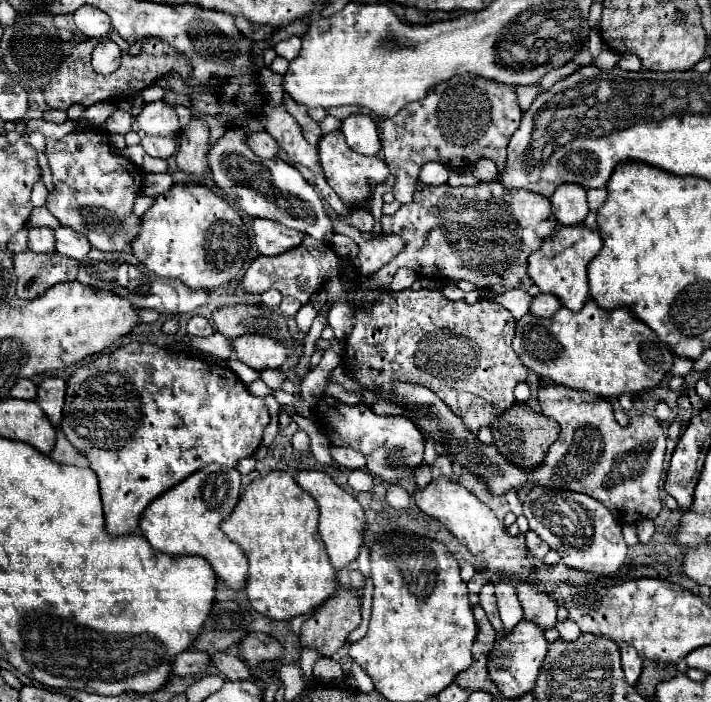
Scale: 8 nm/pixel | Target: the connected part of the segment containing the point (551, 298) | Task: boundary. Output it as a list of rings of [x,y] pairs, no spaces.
[[[540,293],[538,297],[534,297],[532,305],[530,305],[530,311],[538,317],[552,317],[558,309],[562,307],[560,299],[556,295],[550,295],[550,293]]]

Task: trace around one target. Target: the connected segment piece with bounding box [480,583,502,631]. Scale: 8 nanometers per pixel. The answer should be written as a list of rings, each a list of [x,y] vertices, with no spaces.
[[[486,583],[480,591],[480,607],[486,611],[486,617],[490,619],[492,627],[496,631],[502,631],[502,623],[500,623],[500,617],[498,617],[498,611],[496,611],[496,595],[494,595],[494,585],[496,583]]]

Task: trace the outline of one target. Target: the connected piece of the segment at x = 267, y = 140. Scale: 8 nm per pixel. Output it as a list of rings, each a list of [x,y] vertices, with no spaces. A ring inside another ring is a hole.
[[[252,133],[248,135],[248,145],[252,147],[252,151],[262,157],[262,159],[276,159],[278,157],[278,143],[276,139],[272,139],[272,135],[264,133]]]

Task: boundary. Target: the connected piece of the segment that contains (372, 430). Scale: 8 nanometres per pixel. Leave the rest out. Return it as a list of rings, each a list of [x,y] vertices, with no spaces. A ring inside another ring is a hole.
[[[322,397],[318,401],[318,405],[314,407],[314,421],[320,427],[344,427],[344,445],[358,449],[364,457],[366,457],[366,469],[370,475],[382,479],[382,481],[402,481],[402,479],[410,479],[414,475],[414,471],[424,463],[424,435],[420,433],[418,427],[414,427],[414,423],[408,417],[402,415],[378,415],[372,411],[372,407],[368,405],[346,405],[342,401],[338,401],[336,397]],[[396,453],[402,457],[402,461],[390,461],[392,457],[396,457]]]

